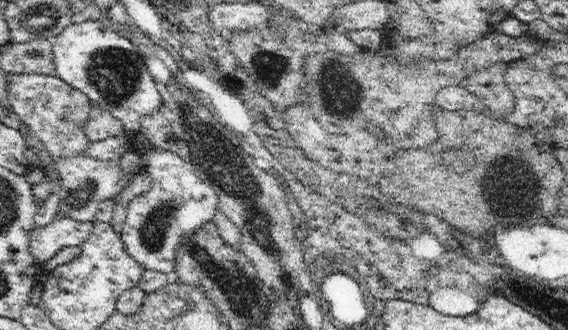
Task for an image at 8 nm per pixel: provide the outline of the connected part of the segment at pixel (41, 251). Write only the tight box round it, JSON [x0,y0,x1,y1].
[31,212,92,264]

